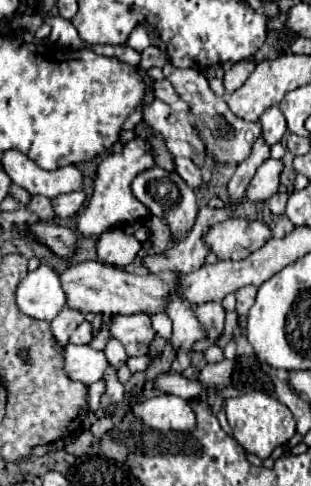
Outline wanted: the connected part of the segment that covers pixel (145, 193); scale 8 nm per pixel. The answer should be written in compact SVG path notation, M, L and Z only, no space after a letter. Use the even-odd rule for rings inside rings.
M152 167L144 173L140 173L134 181L132 181L132 193L138 201L142 201L152 215L158 215L172 233L172 241L180 243L184 241L186 233L192 231L196 215L198 215L198 205L196 205L196 195L192 189L188 189L186 181L178 175L178 173L168 173L160 167Z

